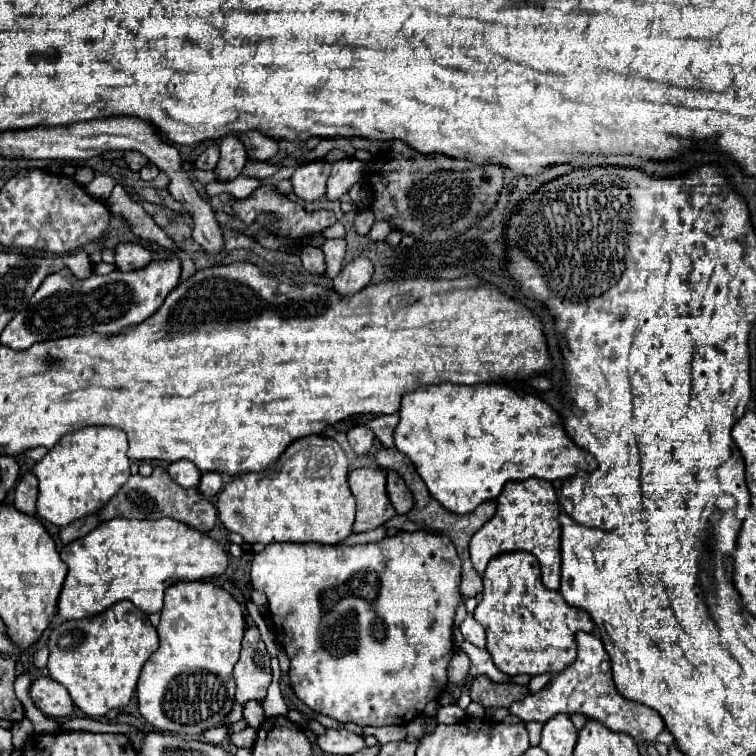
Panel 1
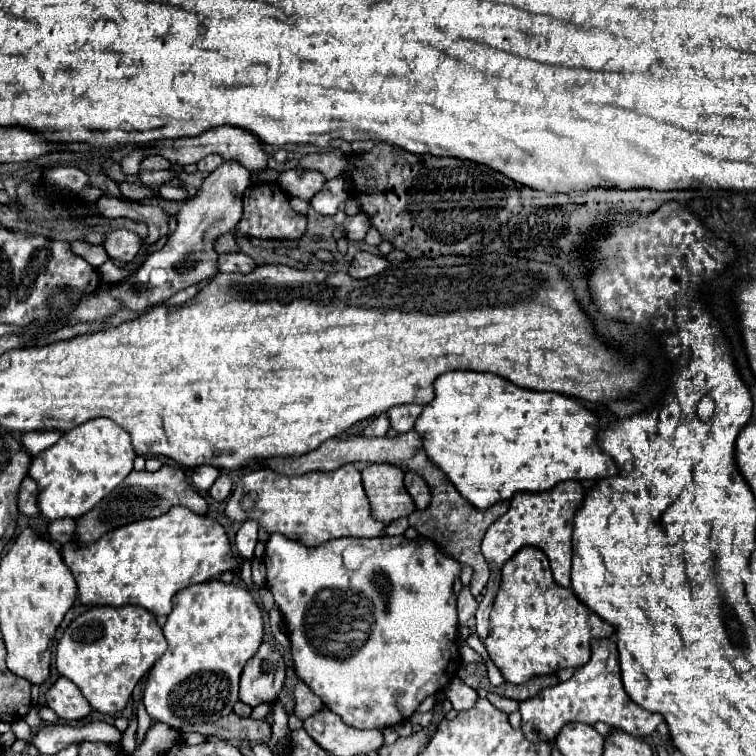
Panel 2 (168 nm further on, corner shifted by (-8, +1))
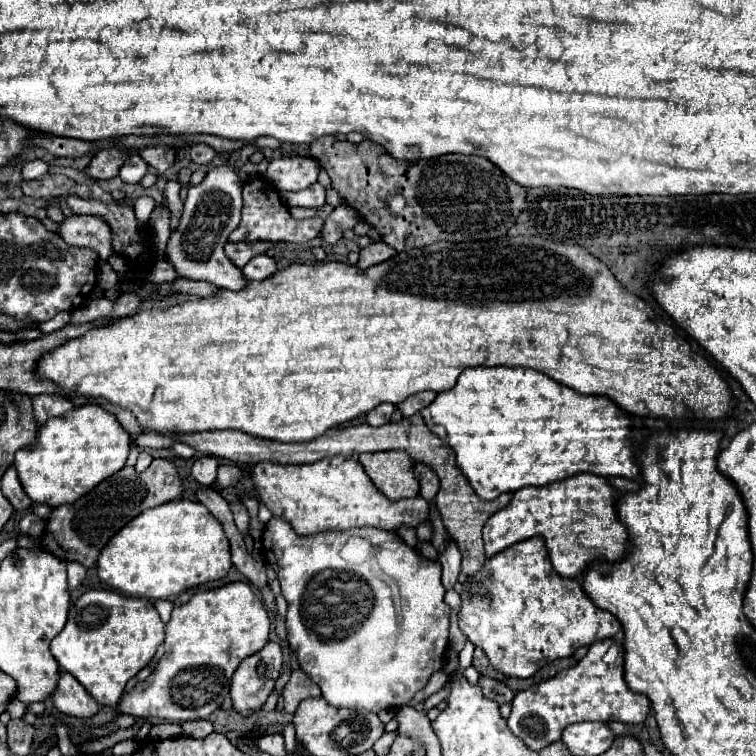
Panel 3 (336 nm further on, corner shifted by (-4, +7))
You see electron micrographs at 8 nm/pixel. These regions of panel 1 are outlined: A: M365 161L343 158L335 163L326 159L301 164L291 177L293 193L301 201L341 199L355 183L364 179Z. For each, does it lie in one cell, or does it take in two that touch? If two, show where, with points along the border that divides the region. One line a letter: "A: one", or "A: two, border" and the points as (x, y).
A: two, border (333, 163), (326, 181), (325, 197)

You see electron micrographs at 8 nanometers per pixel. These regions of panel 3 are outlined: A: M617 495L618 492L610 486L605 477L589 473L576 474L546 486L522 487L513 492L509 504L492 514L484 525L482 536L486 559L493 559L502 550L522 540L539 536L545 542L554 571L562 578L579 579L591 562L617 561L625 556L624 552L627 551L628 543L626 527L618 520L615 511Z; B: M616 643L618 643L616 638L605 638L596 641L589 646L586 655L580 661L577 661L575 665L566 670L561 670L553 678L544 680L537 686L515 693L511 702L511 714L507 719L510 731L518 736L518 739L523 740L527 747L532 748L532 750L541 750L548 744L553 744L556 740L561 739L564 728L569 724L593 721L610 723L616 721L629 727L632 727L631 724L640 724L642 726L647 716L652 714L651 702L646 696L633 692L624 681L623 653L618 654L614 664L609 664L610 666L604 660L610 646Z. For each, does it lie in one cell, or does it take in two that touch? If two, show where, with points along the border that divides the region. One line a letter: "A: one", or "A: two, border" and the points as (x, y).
A: one
B: one

